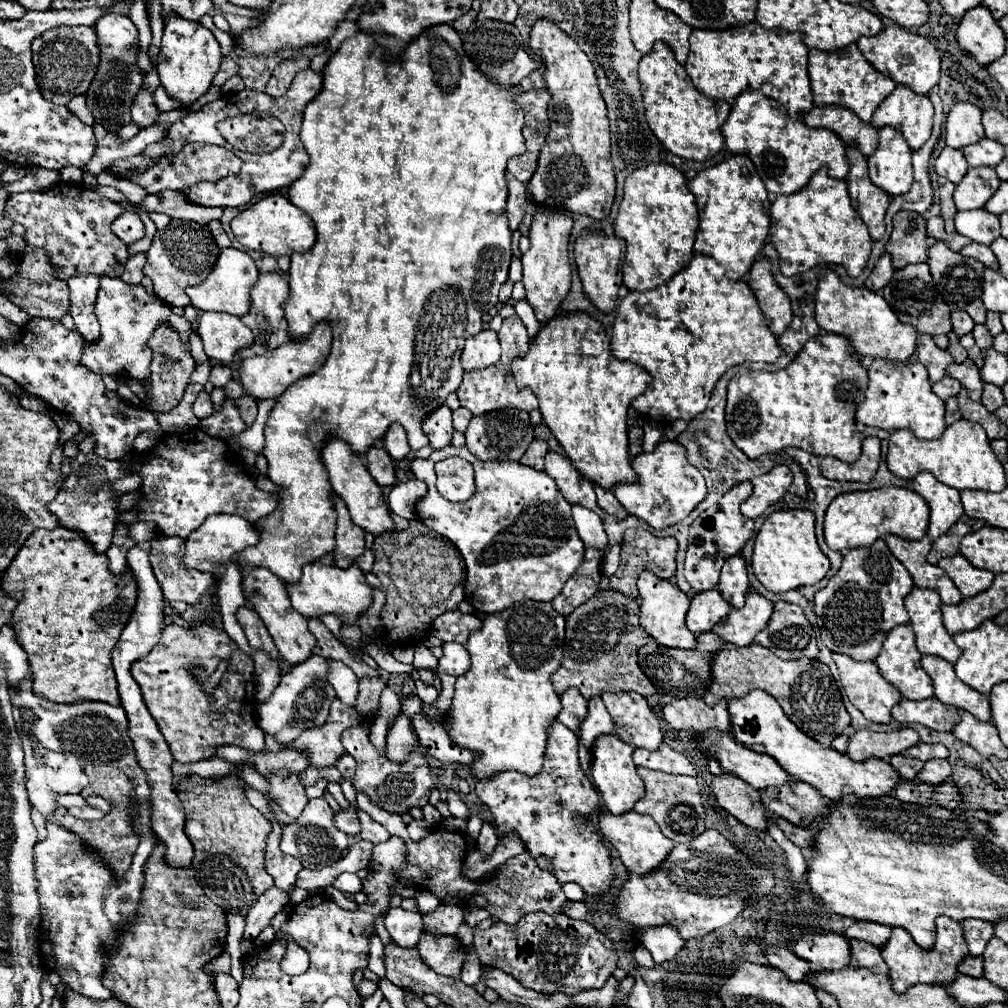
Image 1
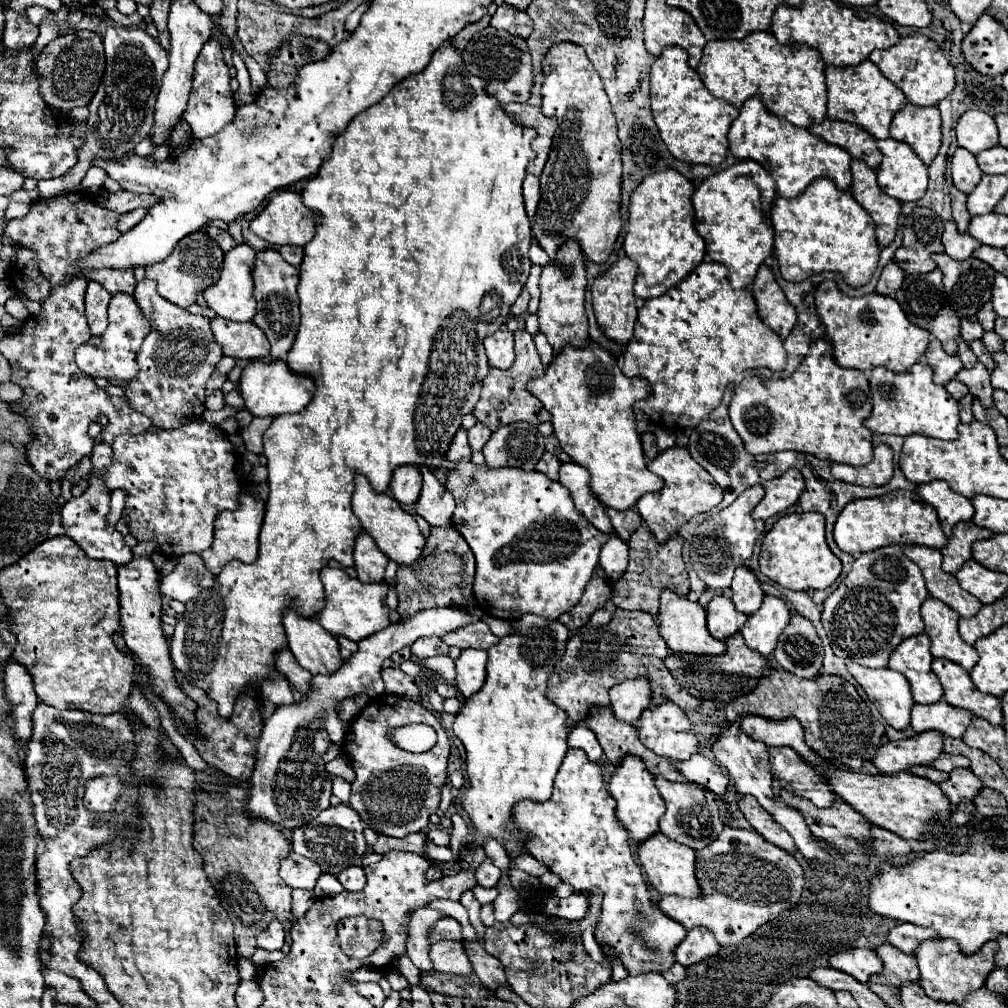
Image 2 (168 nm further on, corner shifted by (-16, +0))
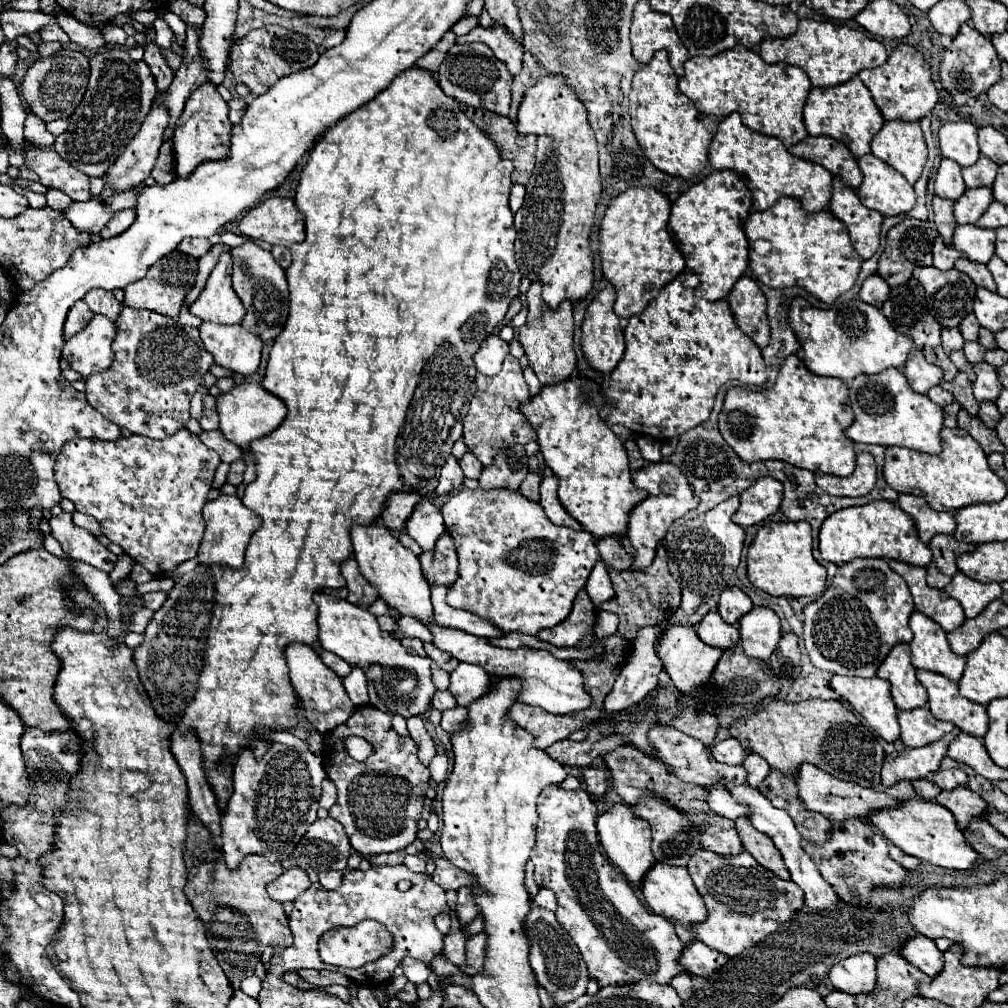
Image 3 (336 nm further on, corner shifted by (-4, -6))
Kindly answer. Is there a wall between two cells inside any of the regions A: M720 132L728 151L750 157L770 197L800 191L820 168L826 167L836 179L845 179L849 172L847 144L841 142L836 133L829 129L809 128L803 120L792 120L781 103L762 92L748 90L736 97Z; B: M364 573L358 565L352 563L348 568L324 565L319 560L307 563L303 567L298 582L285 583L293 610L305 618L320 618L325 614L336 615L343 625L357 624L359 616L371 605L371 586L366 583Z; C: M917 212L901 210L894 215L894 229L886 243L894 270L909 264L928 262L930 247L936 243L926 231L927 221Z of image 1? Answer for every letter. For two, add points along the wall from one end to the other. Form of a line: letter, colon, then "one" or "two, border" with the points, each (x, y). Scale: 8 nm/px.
A: one
B: one
C: one

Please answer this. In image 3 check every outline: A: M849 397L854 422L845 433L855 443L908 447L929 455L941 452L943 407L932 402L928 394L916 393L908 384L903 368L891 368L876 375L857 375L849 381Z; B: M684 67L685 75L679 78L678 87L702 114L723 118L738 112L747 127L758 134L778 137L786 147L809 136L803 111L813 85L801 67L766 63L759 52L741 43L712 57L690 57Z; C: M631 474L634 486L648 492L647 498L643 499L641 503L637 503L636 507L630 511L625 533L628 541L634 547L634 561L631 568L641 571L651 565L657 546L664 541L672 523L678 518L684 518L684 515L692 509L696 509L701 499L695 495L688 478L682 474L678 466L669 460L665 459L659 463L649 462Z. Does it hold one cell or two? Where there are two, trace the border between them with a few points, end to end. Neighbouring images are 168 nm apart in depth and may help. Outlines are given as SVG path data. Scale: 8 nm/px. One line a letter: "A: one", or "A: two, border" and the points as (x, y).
A: one
B: one
C: one

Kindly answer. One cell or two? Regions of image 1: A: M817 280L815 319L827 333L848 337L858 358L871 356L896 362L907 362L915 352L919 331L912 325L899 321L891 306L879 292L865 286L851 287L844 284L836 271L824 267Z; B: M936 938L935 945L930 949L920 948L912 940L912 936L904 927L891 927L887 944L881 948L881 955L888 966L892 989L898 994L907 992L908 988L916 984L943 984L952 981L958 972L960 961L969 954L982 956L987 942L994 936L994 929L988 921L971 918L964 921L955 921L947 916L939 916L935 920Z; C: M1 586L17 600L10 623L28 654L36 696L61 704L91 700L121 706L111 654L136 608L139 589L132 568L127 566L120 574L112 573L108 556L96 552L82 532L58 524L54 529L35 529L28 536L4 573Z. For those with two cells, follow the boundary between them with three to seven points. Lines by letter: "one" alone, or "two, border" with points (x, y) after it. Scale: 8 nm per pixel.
A: one
B: two, border (959, 922), (963, 938), (969, 953)
C: one

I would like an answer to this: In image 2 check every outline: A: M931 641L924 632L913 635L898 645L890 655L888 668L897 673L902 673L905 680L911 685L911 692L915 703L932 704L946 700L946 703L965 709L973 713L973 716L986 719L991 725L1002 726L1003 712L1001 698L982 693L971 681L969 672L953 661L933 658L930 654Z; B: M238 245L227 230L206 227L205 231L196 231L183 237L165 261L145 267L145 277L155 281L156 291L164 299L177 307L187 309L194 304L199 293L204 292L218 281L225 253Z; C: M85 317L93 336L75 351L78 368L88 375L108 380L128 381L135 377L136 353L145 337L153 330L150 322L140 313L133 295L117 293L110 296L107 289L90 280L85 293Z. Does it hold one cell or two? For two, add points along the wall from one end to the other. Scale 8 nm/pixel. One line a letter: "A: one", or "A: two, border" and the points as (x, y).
A: two, border (933, 658), (930, 666), (941, 685), (943, 699)
B: two, border (205, 231), (216, 241), (224, 254)
C: two, border (112, 296), (106, 309), (107, 326), (102, 334), (93, 336)

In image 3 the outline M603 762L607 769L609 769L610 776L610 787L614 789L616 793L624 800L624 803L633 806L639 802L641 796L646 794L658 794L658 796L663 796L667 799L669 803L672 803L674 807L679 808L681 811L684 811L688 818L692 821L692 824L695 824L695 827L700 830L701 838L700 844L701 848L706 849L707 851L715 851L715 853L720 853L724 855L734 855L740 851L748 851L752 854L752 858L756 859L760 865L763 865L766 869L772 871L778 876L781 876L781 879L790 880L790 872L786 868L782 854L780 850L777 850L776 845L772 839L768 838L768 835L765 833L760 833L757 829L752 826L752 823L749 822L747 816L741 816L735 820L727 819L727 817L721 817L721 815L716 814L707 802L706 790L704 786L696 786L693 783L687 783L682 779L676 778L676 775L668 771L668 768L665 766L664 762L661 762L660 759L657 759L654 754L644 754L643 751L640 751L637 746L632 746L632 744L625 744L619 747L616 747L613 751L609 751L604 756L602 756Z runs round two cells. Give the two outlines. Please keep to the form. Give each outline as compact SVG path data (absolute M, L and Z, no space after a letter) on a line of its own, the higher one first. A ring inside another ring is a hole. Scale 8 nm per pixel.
M626 743L625 745L616 747L616 749L609 751L609 753L606 753L602 756L602 758L605 766L609 769L610 776L612 776L610 779L610 787L618 793L618 795L624 800L624 803L628 803L630 806L636 805L641 796L649 793L663 796L663 798L667 799L669 803L672 803L674 807L684 811L684 813L686 813L688 818L692 821L692 824L695 824L695 827L700 830L701 848L704 848L707 851L715 851L715 853L724 855L734 855L737 852L743 851L742 842L736 831L735 820L727 819L727 817L721 817L721 815L716 814L712 811L712 809L710 809L704 786L696 786L696 784L687 783L682 779L676 778L676 775L668 771L668 768L665 766L664 762L657 759L654 754L644 754L643 751L640 751L637 746L632 746L632 744Z
M747 816L735 819L735 827L743 850L752 854L752 858L756 859L760 865L781 876L781 879L790 880L790 872L786 868L782 854L780 854L780 850L777 850L772 839L768 838L768 835L757 831Z

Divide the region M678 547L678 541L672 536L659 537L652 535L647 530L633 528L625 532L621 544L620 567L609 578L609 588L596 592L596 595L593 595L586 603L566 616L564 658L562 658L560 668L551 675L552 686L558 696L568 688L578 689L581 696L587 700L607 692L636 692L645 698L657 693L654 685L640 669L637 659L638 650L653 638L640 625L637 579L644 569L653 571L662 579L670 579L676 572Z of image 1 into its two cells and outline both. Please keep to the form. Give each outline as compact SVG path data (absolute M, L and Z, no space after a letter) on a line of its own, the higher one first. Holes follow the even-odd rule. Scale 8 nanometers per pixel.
M628 529L625 532L620 554L620 567L609 579L609 589L622 592L631 599L639 598L637 579L644 569L649 569L662 579L670 579L676 572L678 541L672 536L655 536L644 529Z
M607 588L596 592L596 595L588 599L586 603L566 616L564 658L562 658L560 668L551 675L552 686L558 696L568 688L578 689L581 696L587 700L607 692L636 692L645 698L657 693L654 685L638 664L638 650L653 638L640 625L639 609L637 598L631 599L622 592Z

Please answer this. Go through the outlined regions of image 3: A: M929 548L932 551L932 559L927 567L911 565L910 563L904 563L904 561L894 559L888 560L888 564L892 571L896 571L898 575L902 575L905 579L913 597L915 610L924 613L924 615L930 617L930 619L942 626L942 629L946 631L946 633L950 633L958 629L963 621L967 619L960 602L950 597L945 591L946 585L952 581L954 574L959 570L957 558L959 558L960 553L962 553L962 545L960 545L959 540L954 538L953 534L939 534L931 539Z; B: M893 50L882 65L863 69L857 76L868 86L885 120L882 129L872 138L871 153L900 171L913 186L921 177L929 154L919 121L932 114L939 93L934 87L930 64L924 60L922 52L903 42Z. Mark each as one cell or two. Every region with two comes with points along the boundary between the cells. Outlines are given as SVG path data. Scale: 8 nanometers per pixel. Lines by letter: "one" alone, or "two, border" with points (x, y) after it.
A: two, border (927, 567), (925, 580), (931, 586), (944, 589)
B: two, border (918, 121), (892, 119), (885, 122)

